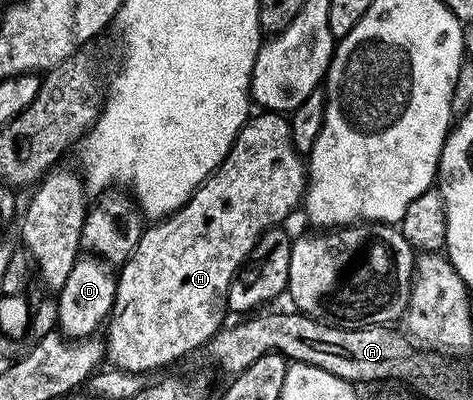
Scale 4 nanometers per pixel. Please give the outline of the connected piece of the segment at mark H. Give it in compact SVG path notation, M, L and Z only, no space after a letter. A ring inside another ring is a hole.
M254 113L249 121L246 122L245 127L237 133L237 139L234 140L233 147L230 148L228 156L222 160L220 166L214 170L212 176L185 201L185 205L175 213L170 214L169 217L154 221L142 229L141 239L135 248L135 252L131 252L131 256L125 262L124 266L120 267L117 274L117 295L115 296L113 312L109 315L107 325L103 330L105 358L110 367L145 376L148 375L148 370L157 370L160 366L169 366L172 362L179 361L184 354L191 353L192 350L200 351L205 343L218 330L222 329L223 323L226 321L226 319L224 320L225 314L227 315L227 307L225 305L227 288L231 284L231 280L236 276L241 263L249 257L249 254L255 248L259 236L273 226L282 225L286 221L284 218L296 206L298 209L302 205L307 181L307 162L301 153L293 147L289 118L284 113L257 113Z

